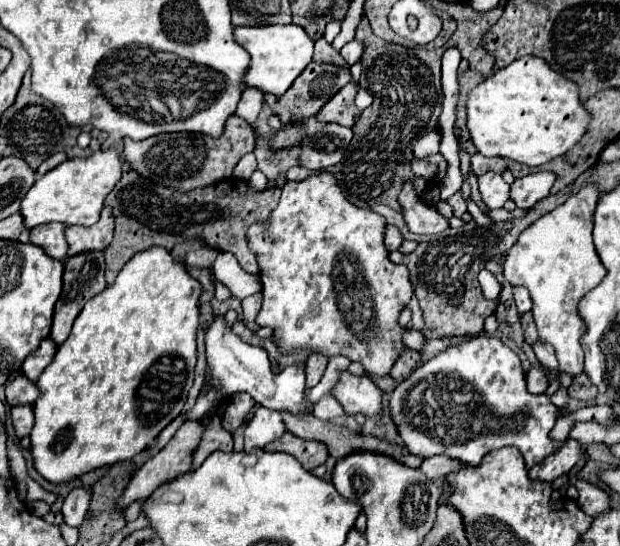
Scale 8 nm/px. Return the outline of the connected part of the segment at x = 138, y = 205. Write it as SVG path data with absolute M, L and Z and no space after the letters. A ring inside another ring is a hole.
M124 162L122 180L106 196L106 206L112 206L116 216L114 240L104 250L106 282L112 284L116 274L136 252L150 246L162 246L166 250L172 250L178 242L184 242L194 236L204 238L216 250L232 252L246 272L258 276L258 256L250 252L246 240L246 228L250 224L260 224L268 220L270 212L278 206L278 200L280 200L280 188L254 192L248 186L248 182L238 178L226 178L218 184L180 194L174 188L166 188L162 184L152 184L144 180Z

